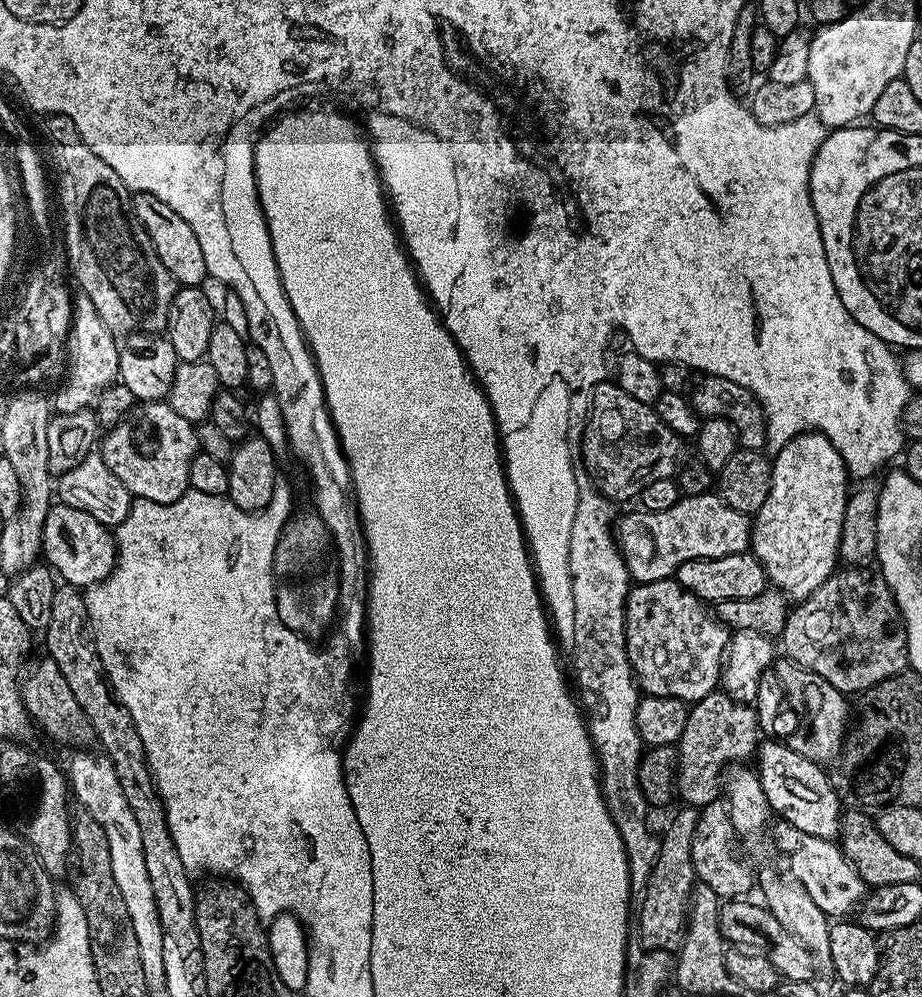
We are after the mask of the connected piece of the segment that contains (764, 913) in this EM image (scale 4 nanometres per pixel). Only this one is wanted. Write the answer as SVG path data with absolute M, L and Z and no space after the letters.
M751 899L725 900L720 906L720 932L725 941L732 946L743 946L748 950L759 949L760 940L764 940L763 956L773 964L774 970L784 980L815 981L818 965L815 956L774 918L774 914L763 903L751 904Z

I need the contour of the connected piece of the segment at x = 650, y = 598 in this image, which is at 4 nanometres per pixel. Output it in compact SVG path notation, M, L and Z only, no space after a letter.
M676 579L636 584L624 603L624 629L626 654L641 693L695 702L706 698L706 694L717 691L724 667L724 654L728 651L730 630L705 601L699 600L694 593L683 588Z

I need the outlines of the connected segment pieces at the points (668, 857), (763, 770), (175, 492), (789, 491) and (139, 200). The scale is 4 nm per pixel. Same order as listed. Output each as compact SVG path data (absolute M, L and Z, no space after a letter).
M692 806L681 807L664 834L659 837L659 852L655 856L654 867L641 898L638 916L638 935L640 945L646 950L664 949L671 952L679 949L684 939L688 901L696 883L693 870L693 836L699 811Z
M765 739L754 757L760 763L760 785L768 799L769 809L785 821L787 827L802 830L804 834L832 840L840 835L841 793L832 785L829 773L810 758L802 758L787 742Z
M167 402L141 403L102 436L102 455L110 470L118 474L122 486L133 497L150 502L174 502L189 491L190 464L199 451L196 425L182 418Z
M803 432L775 453L770 494L751 521L750 551L768 575L768 584L780 589L789 601L808 599L837 571L848 484L842 454L822 432Z
M145 192L135 193L131 197L132 215L136 221L146 230L162 266L171 274L172 279L180 286L200 286L208 276L208 264L210 258L202 254L202 242L200 234L192 229L192 224L186 222L182 214L178 214L176 208L170 207L168 201L162 198L154 198L154 194Z

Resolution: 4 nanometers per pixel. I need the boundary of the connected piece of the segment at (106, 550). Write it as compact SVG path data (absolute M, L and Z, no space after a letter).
M53 503L42 530L43 559L63 583L87 590L107 580L116 568L116 538L109 525L98 522L86 510L74 510L69 504Z

